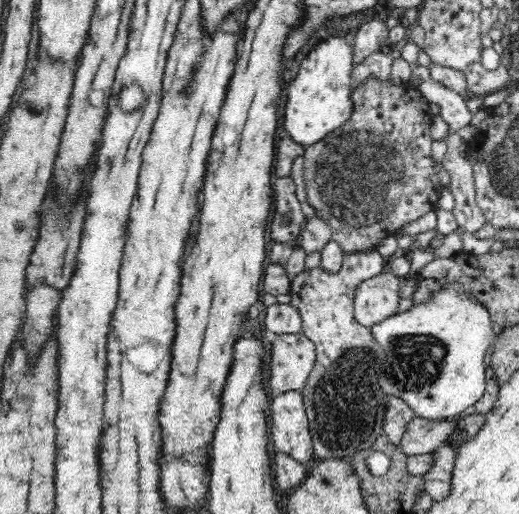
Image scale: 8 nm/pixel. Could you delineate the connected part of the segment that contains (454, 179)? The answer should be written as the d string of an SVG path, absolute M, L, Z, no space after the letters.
M451 131L446 137L448 150L445 154L445 170L451 177L448 189L455 197L455 208L452 214L458 226L473 233L481 230L487 223L481 208L477 205L473 166L469 160L460 156L460 147L464 140Z

